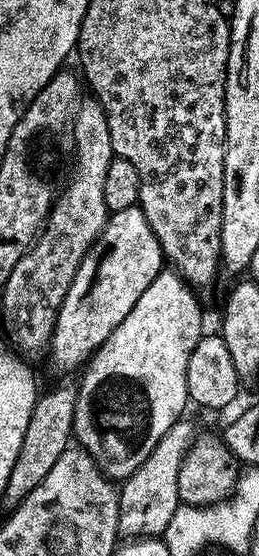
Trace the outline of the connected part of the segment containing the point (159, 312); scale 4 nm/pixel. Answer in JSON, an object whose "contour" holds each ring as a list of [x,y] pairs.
{"contour":[[[163,270],[152,286],[140,294],[136,306],[128,310],[128,318],[112,330],[112,334],[94,352],[85,365],[85,374],[77,385],[77,400],[73,412],[73,437],[97,462],[102,473],[115,482],[123,482],[152,450],[168,430],[183,419],[190,395],[186,385],[188,358],[202,341],[202,308],[198,305],[195,289],[177,271]]]}

